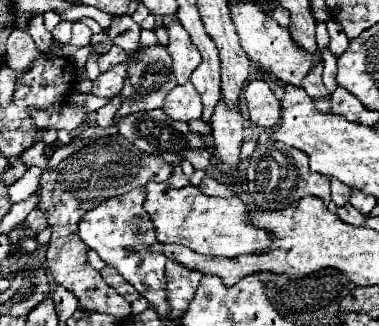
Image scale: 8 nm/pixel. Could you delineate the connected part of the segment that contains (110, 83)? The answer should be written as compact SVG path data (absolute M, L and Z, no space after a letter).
M129 61L101 73L93 81L93 87L91 87L89 93L97 95L97 97L115 97L115 95L119 95L121 87L123 87L123 81L125 81L125 75L127 75L127 67L129 67Z

